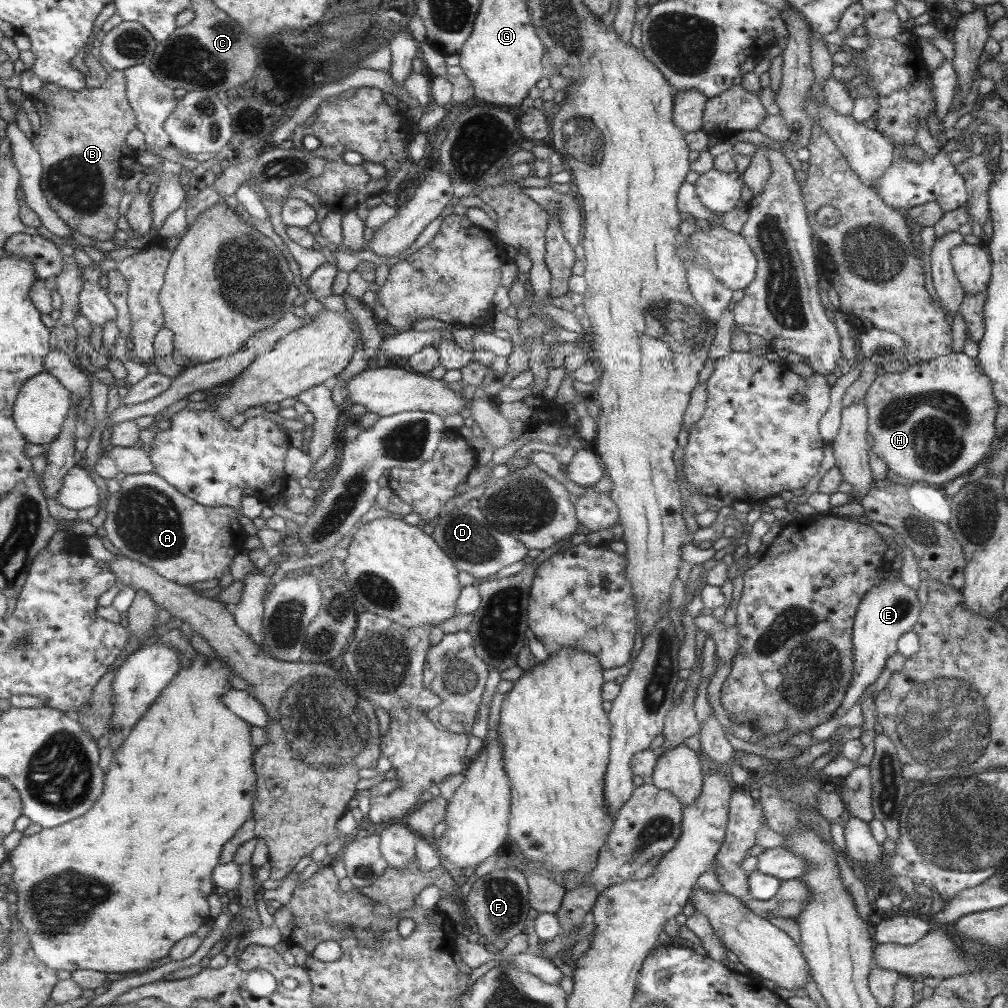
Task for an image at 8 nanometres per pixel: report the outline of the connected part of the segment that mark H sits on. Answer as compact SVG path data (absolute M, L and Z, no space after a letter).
M951 352L909 365L900 372L877 375L861 401L868 409L869 449L885 463L890 474L911 482L942 487L956 476L967 475L967 470L991 452L991 442L995 438L993 418L997 412L996 396L992 382L985 376L980 363L963 352Z

